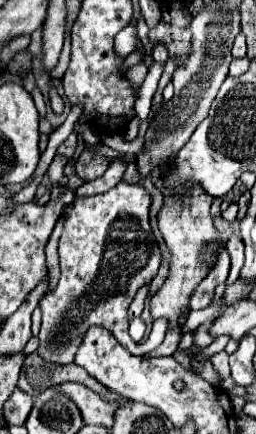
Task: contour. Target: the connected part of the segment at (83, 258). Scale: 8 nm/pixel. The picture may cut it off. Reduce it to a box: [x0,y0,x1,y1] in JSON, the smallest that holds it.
[37,182,168,364]

